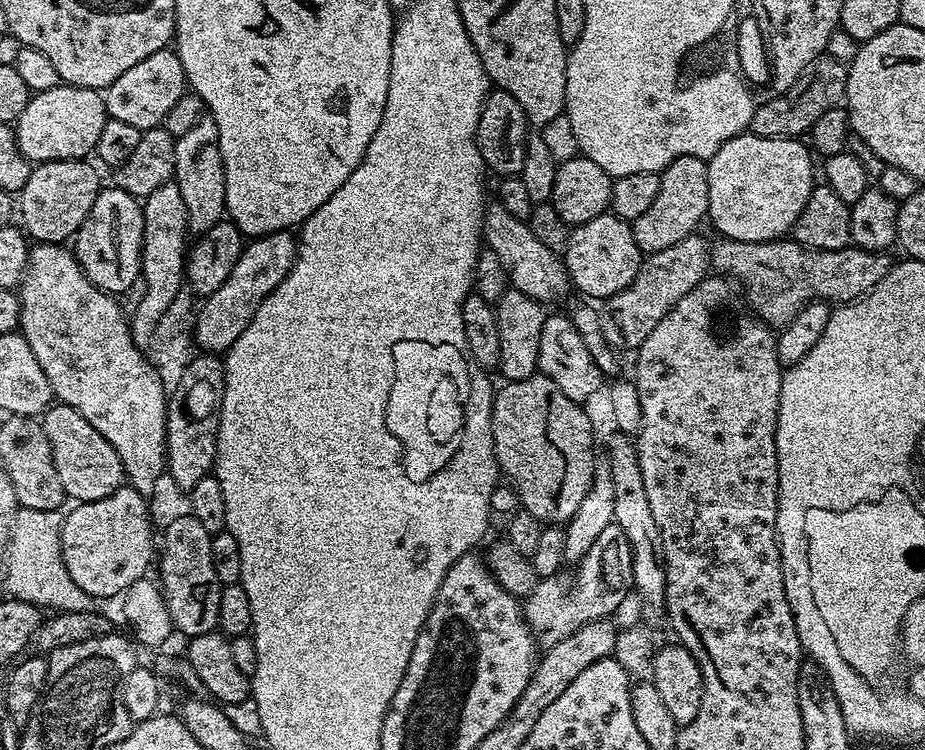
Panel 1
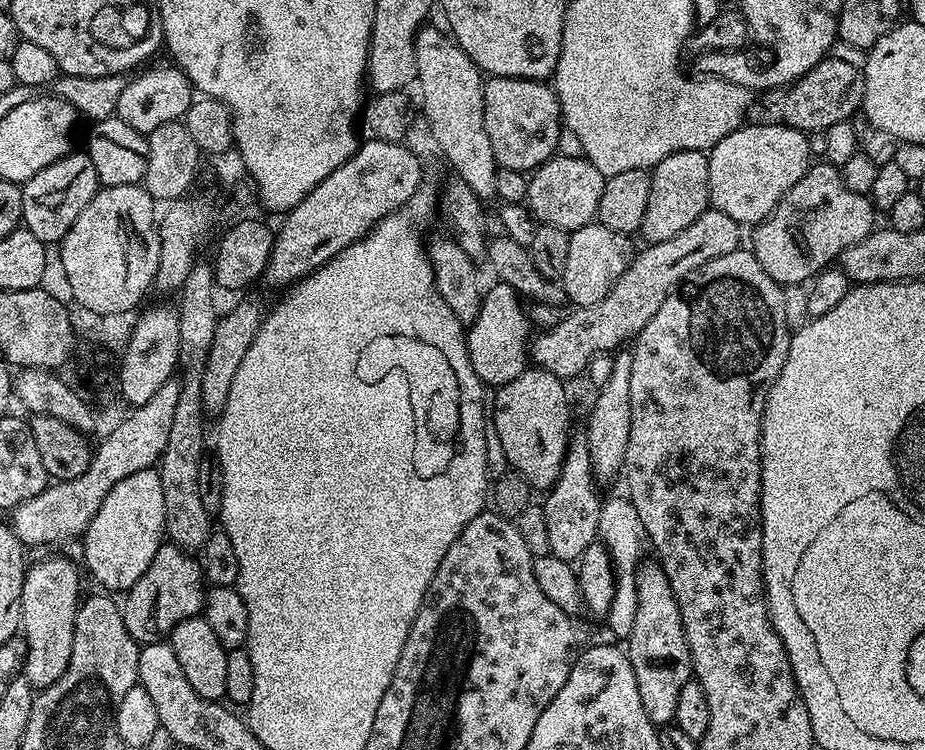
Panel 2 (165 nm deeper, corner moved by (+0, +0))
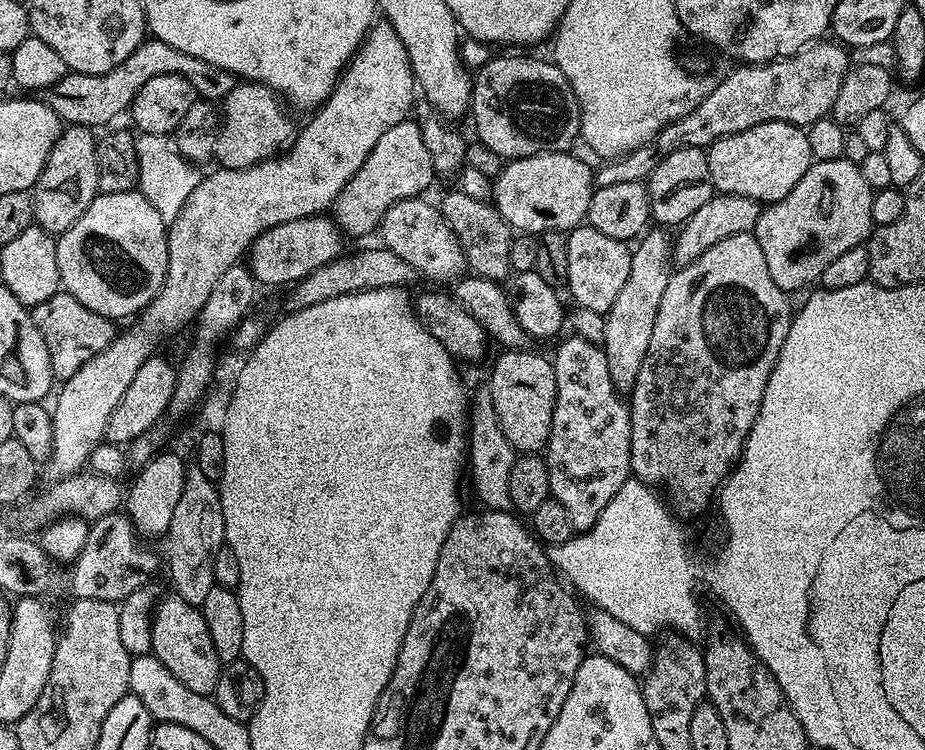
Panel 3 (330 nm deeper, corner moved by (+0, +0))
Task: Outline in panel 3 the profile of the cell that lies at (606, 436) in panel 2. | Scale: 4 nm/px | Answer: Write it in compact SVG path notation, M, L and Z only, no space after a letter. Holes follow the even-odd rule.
M656 226L639 237L638 243L632 248L626 286L622 286L618 298L614 298L614 306L610 306L603 317L602 347L606 354L606 366L610 366L610 378L621 394L631 393L636 384L638 370L642 370L642 358L646 358L646 350L650 347L650 334L654 334L654 318L658 318L658 306L662 302L662 294L666 294L670 275L668 263L671 265L674 260L674 240L664 232L667 231L663 227Z

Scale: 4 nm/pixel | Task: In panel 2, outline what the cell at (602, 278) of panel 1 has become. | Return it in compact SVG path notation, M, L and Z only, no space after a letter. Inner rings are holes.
M590 223L582 226L570 235L570 250L566 257L566 270L564 271L564 295L573 305L585 308L591 304L602 302L606 294L622 278L622 274L632 263L634 255L633 241L627 236L618 234L614 230L606 230L606 226Z

